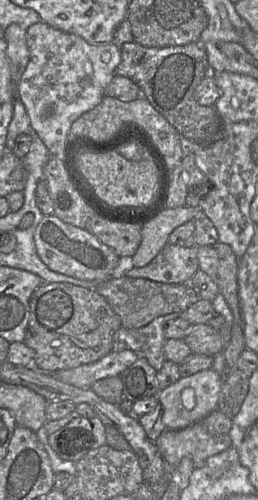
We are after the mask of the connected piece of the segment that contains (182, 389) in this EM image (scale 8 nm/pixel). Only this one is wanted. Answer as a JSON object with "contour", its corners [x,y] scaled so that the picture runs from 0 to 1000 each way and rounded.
{"contour":[[[822,736],[771,742],[740,752],[702,754],[686,764],[609,790],[612,806],[632,816],[632,846],[647,858],[713,858],[845,818],[845,802],[864,754]]]}

